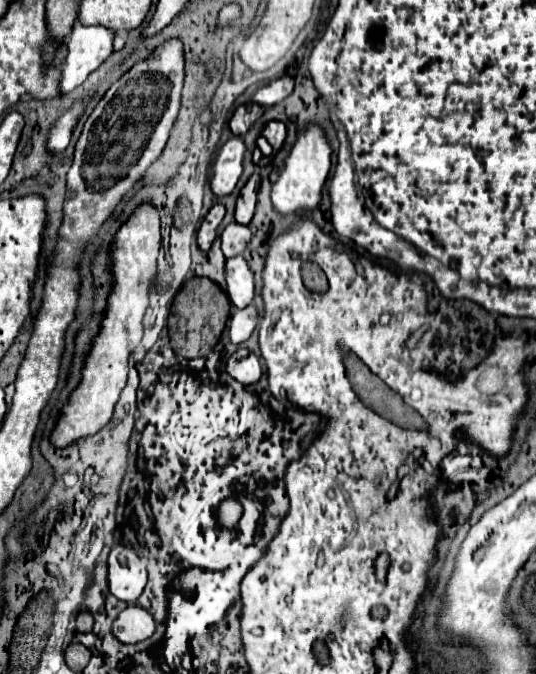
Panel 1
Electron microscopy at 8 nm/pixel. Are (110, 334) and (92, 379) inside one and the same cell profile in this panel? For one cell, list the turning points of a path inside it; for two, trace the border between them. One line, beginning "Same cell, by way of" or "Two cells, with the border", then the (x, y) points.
Same cell, by way of (96, 357)

